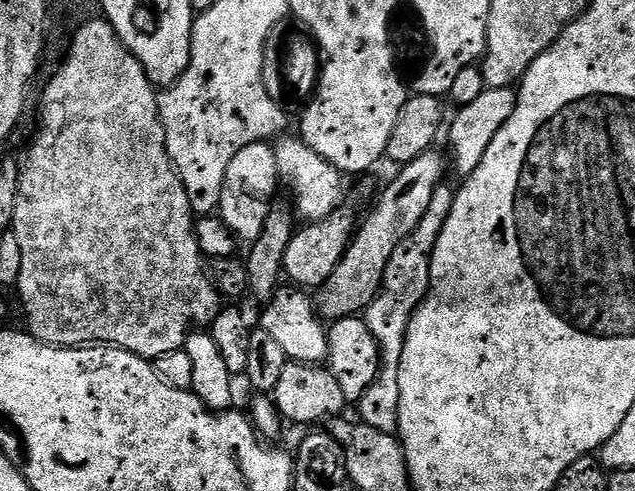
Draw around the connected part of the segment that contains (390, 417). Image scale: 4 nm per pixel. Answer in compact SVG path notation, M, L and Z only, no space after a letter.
M448 184L437 186L435 196L431 196L431 204L427 204L427 212L423 212L423 220L419 220L415 232L406 236L399 244L399 248L395 248L395 252L391 252L391 260L387 264L387 272L383 276L380 291L373 295L372 304L365 307L363 311L367 328L371 328L371 336L375 336L381 349L381 371L378 372L377 379L371 384L371 388L367 388L367 392L363 392L363 396L355 404L355 410L361 413L358 414L360 421L366 422L371 428L379 428L379 432L397 434L397 425L399 424L399 364L403 360L403 344L407 344L407 328L411 324L413 314L429 295L431 262L435 252L435 244L443 232L443 224L447 224L447 216L451 216L454 193L454 187L451 188Z

